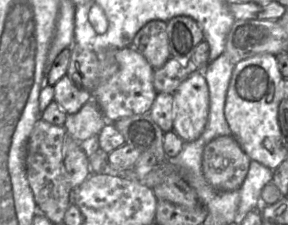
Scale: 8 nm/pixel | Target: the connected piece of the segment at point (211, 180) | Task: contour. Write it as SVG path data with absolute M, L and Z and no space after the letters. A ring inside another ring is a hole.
M233 135L211 140L203 150L202 171L207 182L220 191L239 190L251 159Z

